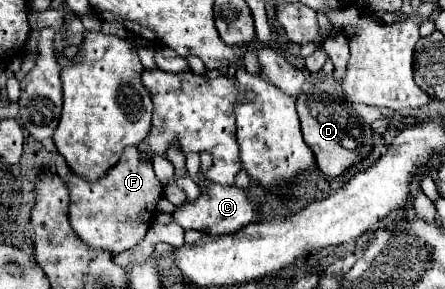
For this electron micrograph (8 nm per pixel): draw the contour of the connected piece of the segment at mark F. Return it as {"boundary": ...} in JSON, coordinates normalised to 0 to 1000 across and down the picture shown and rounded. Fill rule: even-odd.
{"boundary":[[[283,509],[270,557],[216,626],[198,626],[157,599],[148,626],[157,654],[157,779],[166,806],[202,855],[274,875],[306,855],[351,744],[351,702],[364,682],[360,626],[346,606],[333,543],[310,509]]]}

